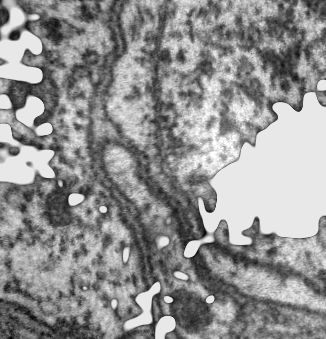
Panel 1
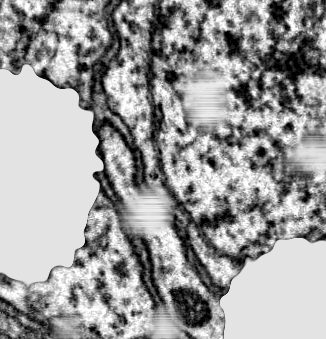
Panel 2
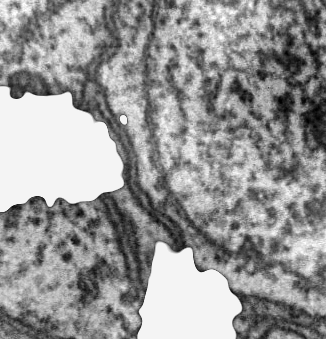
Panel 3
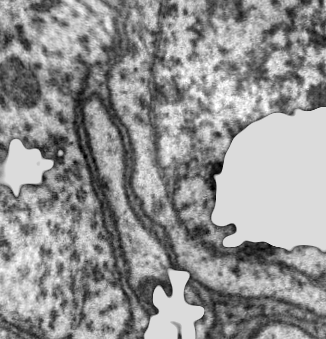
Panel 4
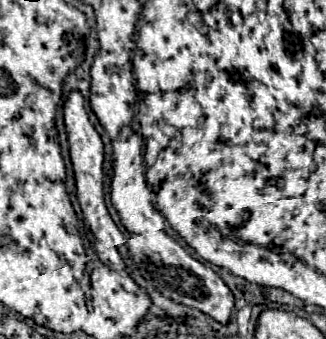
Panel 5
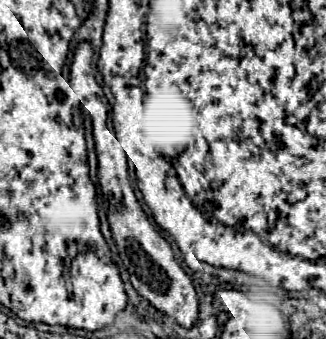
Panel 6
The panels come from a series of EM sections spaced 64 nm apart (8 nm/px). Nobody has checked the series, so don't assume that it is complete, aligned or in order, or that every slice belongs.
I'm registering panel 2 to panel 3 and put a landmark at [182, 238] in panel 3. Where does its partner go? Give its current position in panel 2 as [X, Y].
[185, 239]

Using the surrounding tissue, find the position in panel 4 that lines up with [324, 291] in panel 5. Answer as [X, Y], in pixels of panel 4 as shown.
[315, 296]

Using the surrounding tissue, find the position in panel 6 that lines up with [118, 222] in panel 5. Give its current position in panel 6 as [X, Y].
[147, 206]

